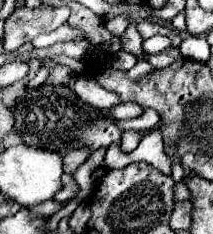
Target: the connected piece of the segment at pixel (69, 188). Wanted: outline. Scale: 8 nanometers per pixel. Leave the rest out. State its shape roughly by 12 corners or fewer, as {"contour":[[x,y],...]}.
{"contour":[[70,174],[62,176],[62,188],[54,194],[56,202],[66,202],[78,192]]}

